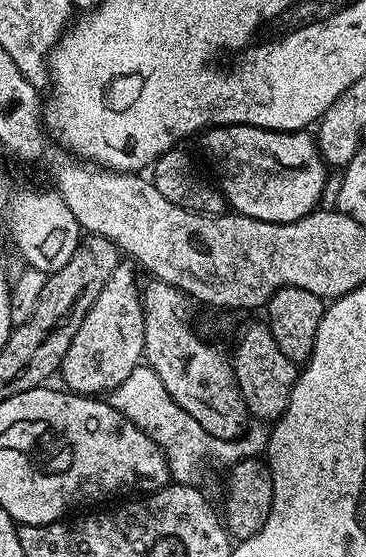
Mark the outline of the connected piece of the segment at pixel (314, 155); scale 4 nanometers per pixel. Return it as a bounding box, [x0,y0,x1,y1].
[203,125,327,223]

